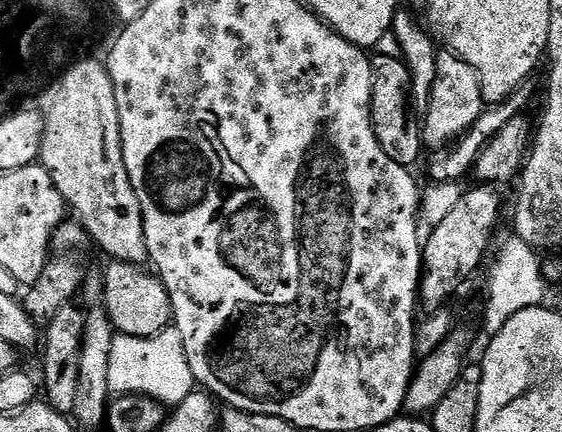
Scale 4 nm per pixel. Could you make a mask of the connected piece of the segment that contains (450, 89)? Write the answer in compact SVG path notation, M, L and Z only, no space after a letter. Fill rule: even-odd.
M438 51L435 82L429 95L429 106L423 112L424 147L448 149L468 132L486 107L481 93L479 74L475 74L475 66L471 66L471 62L463 62L463 58L459 58L451 51Z

